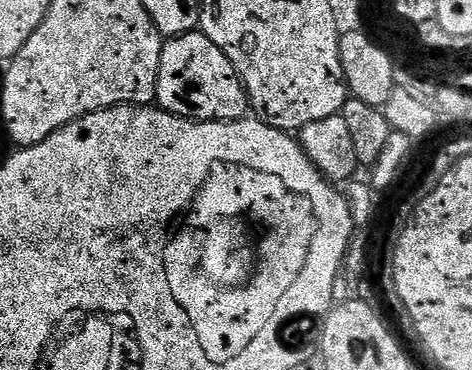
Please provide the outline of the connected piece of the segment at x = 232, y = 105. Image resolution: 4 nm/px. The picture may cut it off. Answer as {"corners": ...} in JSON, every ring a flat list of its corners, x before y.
{"corners":[[201,30,186,35,167,38,160,53,157,106,200,123,227,123,233,119,245,119,251,110,246,86,236,73,232,61]]}

